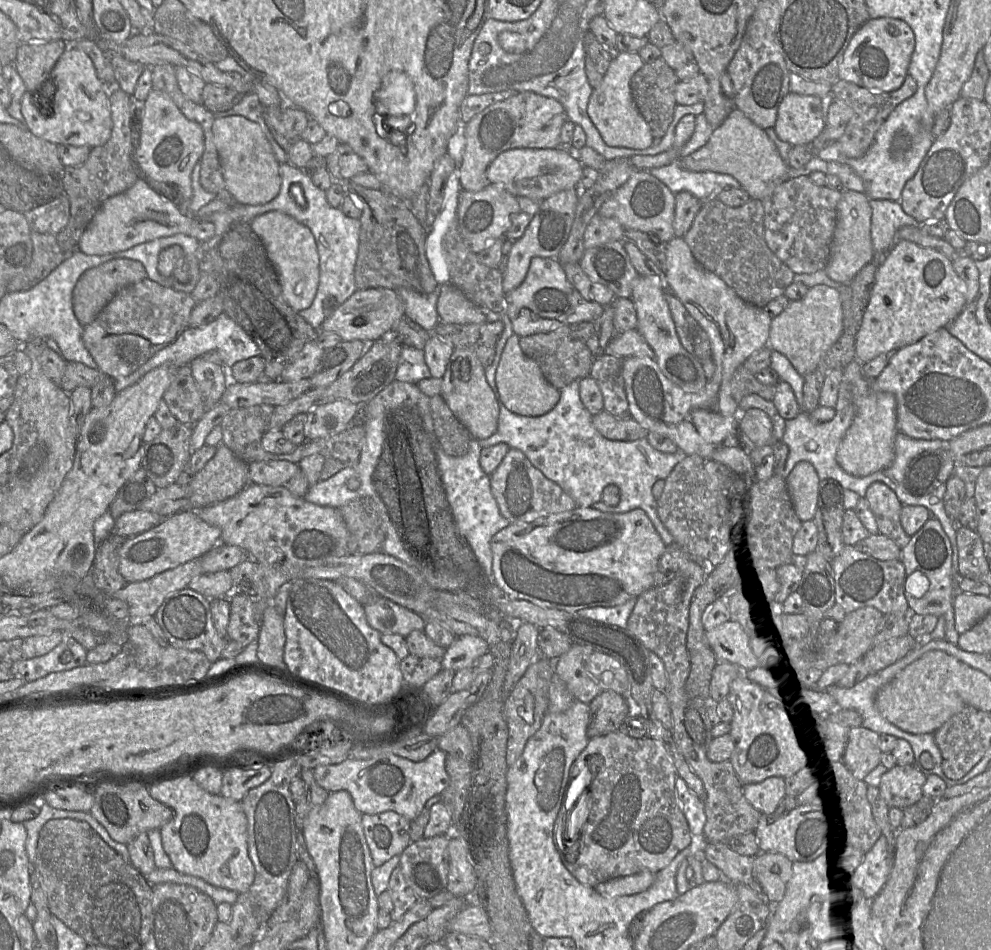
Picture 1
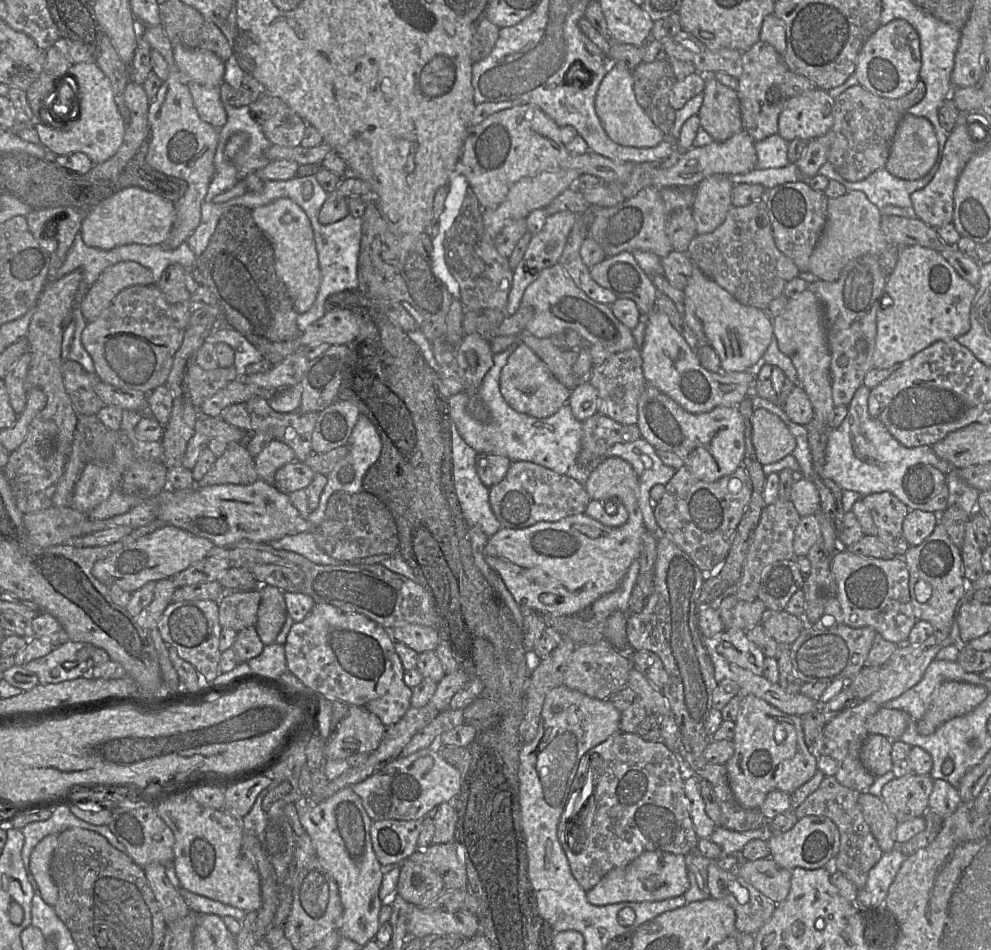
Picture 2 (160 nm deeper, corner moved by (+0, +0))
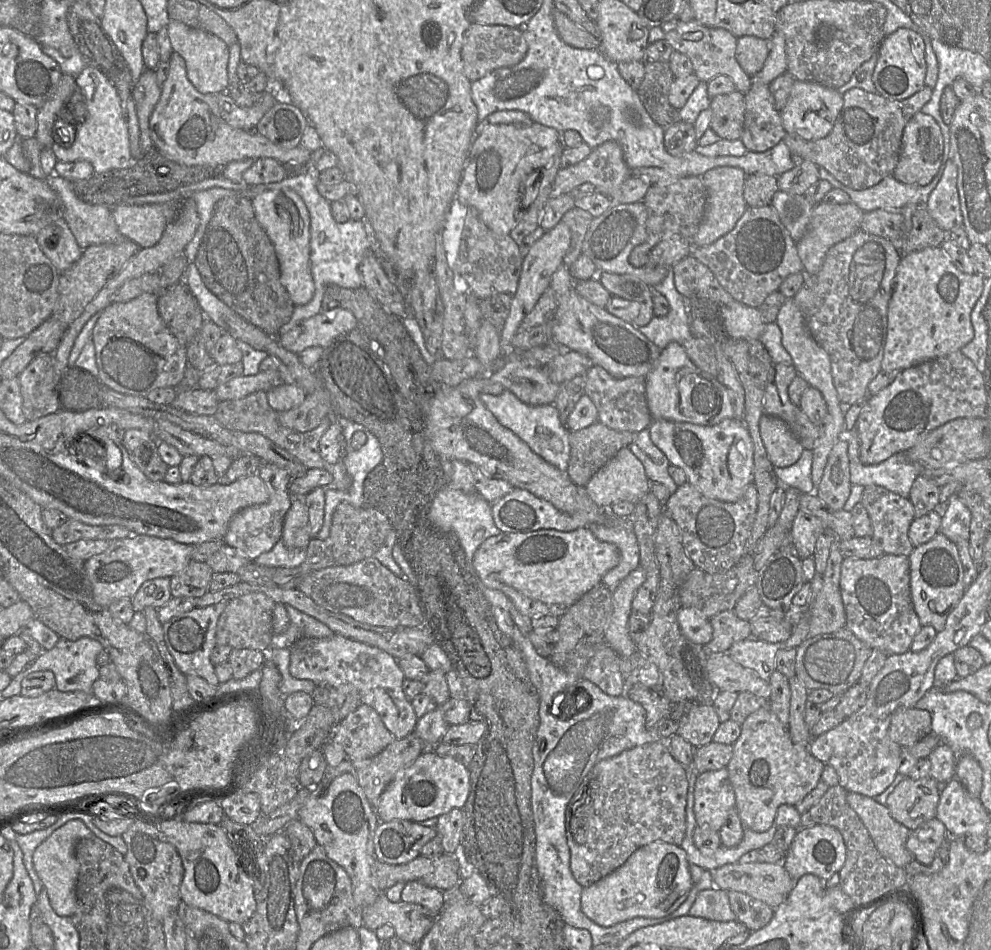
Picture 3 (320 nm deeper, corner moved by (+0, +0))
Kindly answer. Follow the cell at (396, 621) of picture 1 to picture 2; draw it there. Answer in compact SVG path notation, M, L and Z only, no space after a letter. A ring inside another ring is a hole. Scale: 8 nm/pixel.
M418 624L399 625L392 628L390 633L394 641L404 643L417 653L436 650L441 641L436 628Z

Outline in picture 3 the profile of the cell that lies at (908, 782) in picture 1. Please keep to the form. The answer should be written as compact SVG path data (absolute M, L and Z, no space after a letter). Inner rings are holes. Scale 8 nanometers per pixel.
M904 778L888 796L886 806L894 820L910 831L936 817L940 783L935 779Z

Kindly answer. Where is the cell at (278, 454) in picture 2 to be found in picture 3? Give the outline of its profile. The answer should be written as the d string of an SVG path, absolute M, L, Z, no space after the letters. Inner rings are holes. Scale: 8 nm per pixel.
M262 462L257 474L263 480L269 493L267 502L245 507L231 519L223 540L224 543L236 548L249 561L255 560L263 553L270 551L281 539L286 513L291 507L289 483L292 477L275 464Z

